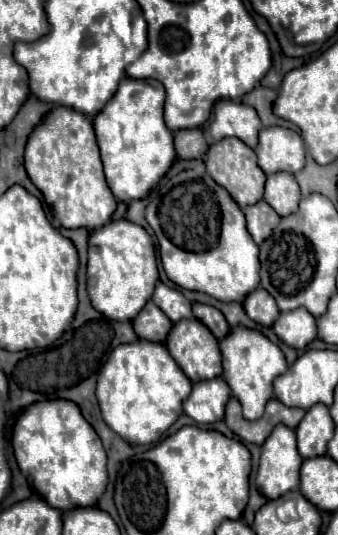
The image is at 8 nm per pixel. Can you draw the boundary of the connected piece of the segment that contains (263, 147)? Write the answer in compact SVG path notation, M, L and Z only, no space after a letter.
M262 128L258 142L258 166L266 174L290 172L296 174L304 168L306 148L298 132L288 128Z

